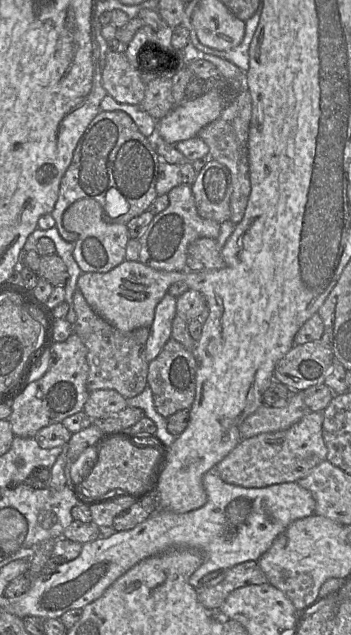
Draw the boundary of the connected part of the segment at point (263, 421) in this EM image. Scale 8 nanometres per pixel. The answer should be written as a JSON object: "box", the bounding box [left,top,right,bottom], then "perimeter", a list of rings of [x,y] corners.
{"box":[241,391,311,439],"perimeter":[[[303,391],[295,392],[291,401],[283,407],[262,404],[241,423],[241,439],[286,430],[311,412],[303,400]]]}

